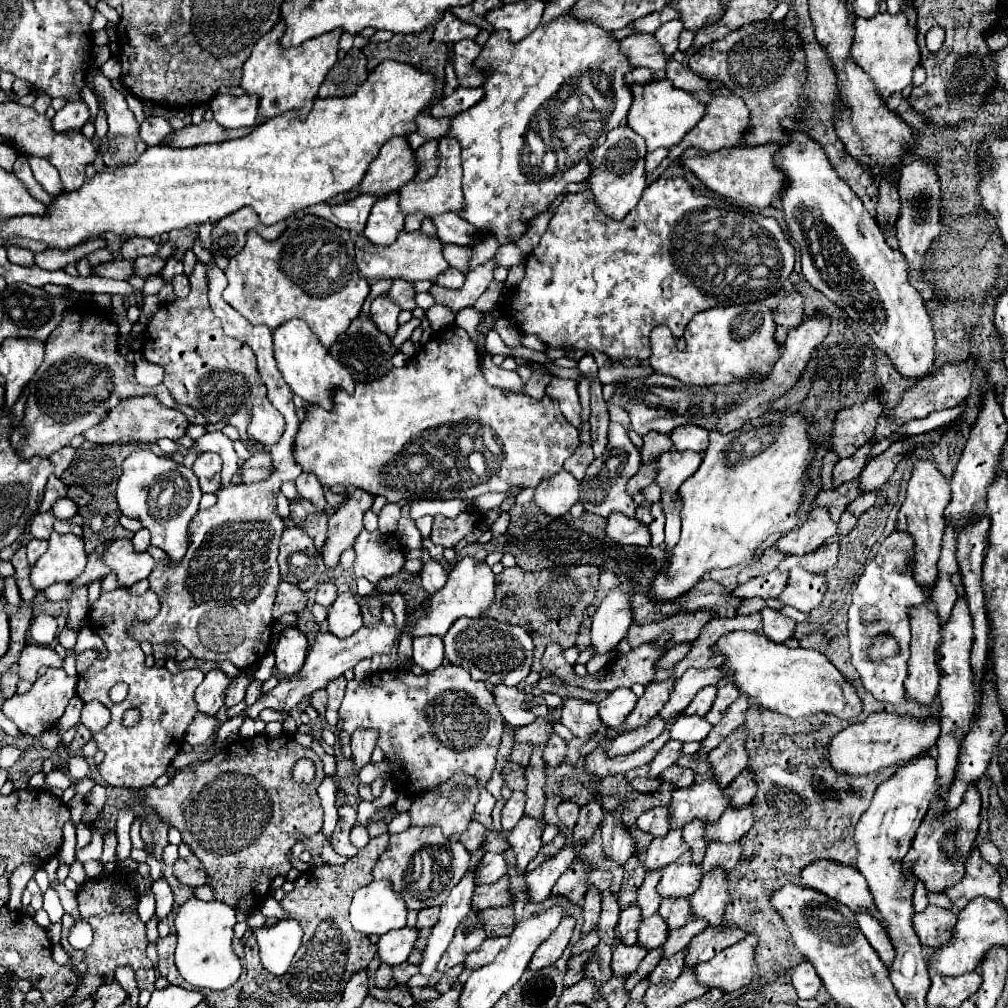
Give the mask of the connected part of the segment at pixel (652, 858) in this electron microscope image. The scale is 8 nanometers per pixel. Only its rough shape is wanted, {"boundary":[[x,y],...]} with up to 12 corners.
{"boundary":[[680,830],[654,838],[646,848],[646,870],[662,870],[688,848]]}

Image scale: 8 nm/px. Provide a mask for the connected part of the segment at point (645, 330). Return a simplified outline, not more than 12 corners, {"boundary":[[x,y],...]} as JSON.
{"boundary":[[660,178],[566,194],[508,302],[548,348],[650,356],[766,300],[774,218]]}

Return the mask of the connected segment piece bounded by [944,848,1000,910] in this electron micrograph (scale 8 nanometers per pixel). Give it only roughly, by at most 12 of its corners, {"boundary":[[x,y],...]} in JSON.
{"boundary":[[972,848],[964,878],[944,894],[954,910],[976,896],[1000,900],[1000,874]]}

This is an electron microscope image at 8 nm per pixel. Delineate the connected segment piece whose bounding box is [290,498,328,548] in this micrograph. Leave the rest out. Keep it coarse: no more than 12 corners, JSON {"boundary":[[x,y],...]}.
{"boundary":[[304,498],[290,502],[292,520],[316,548],[328,536],[326,512]]}

